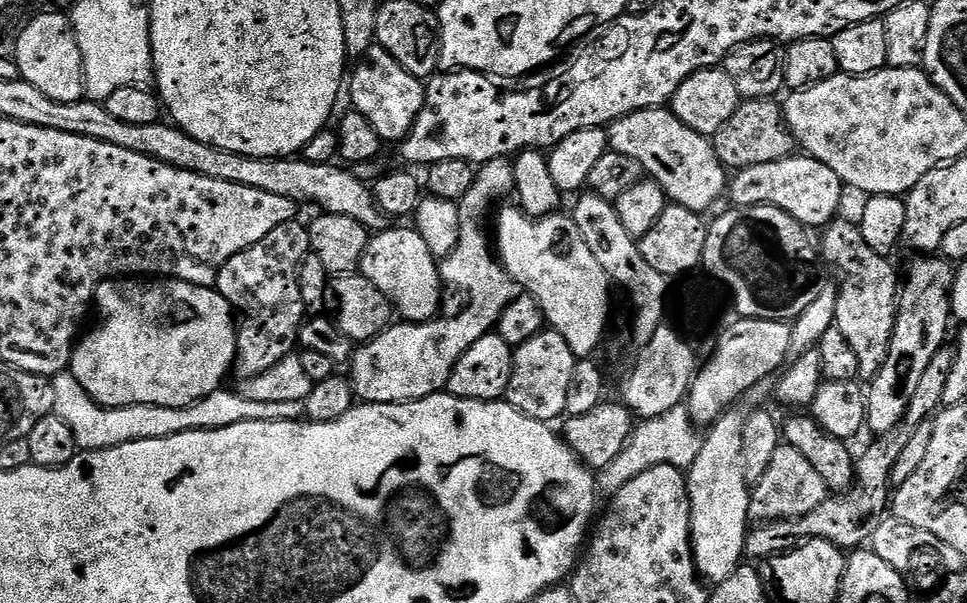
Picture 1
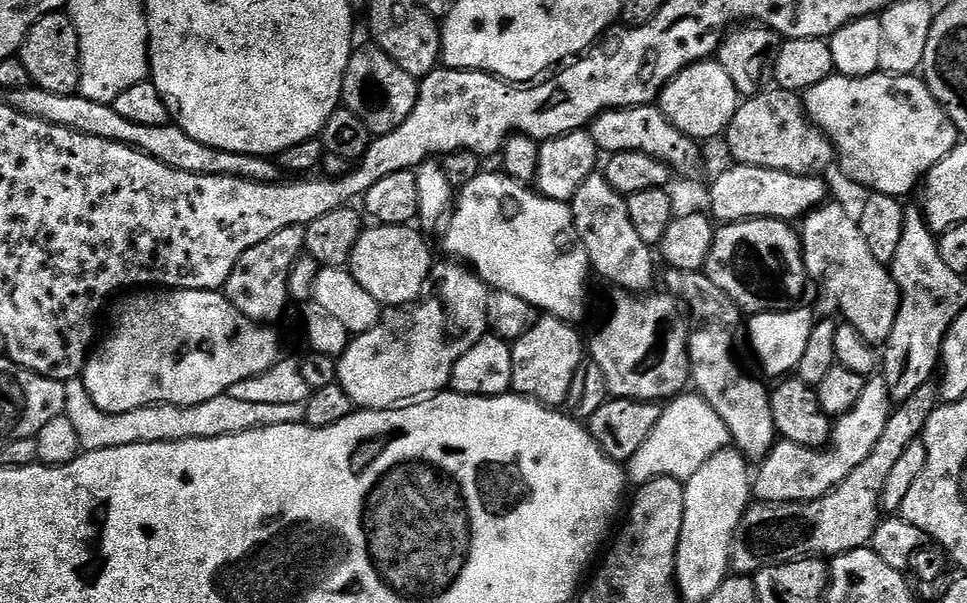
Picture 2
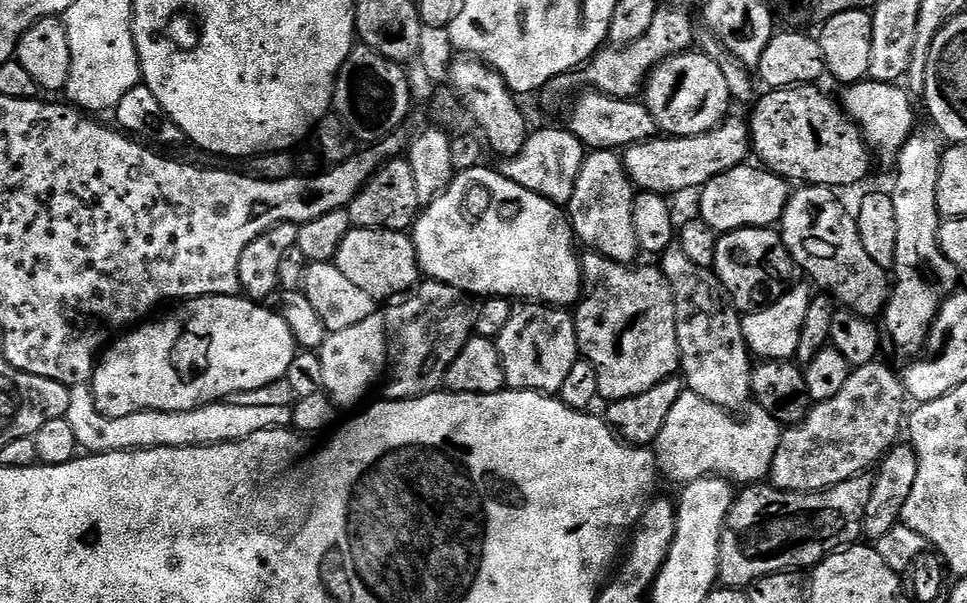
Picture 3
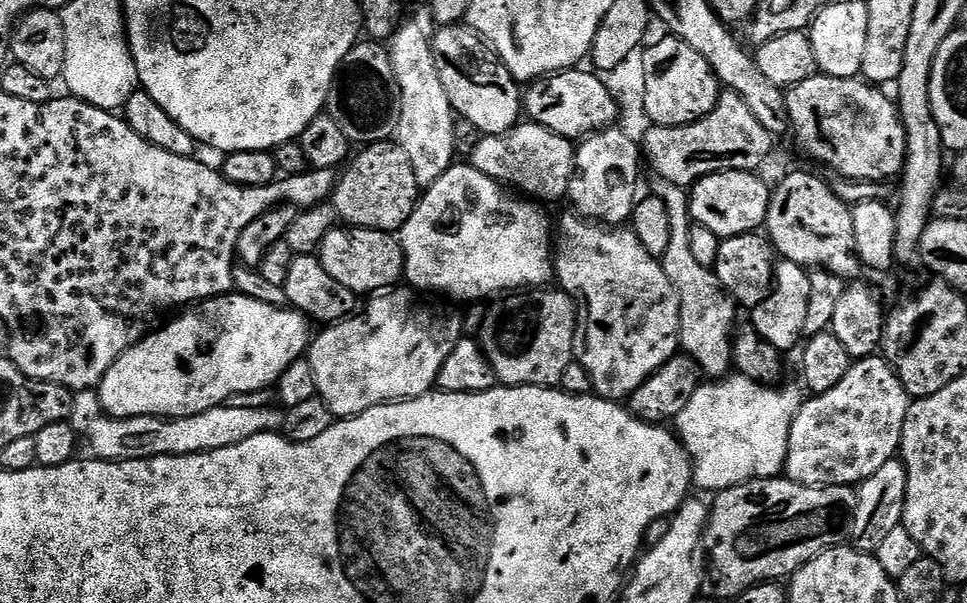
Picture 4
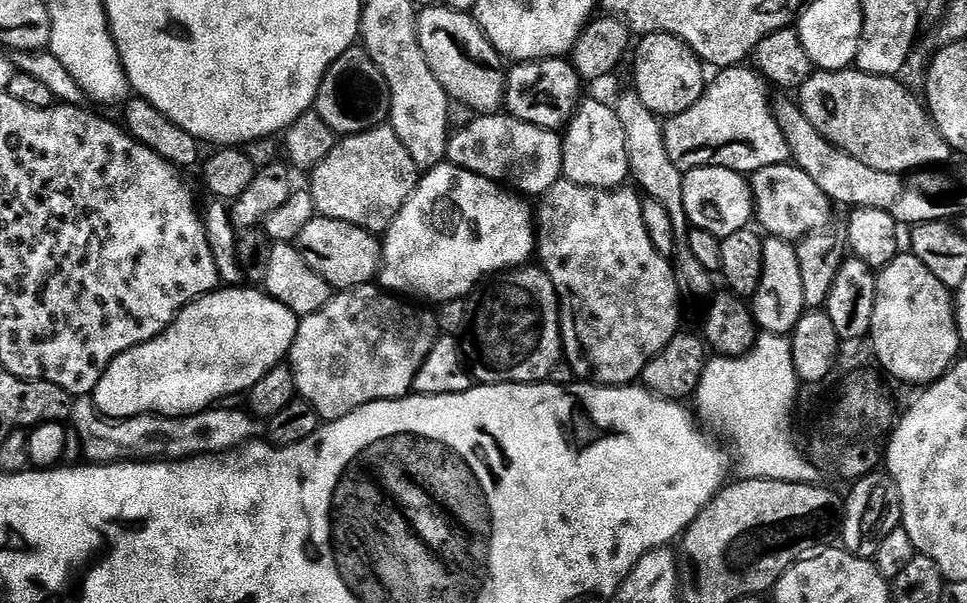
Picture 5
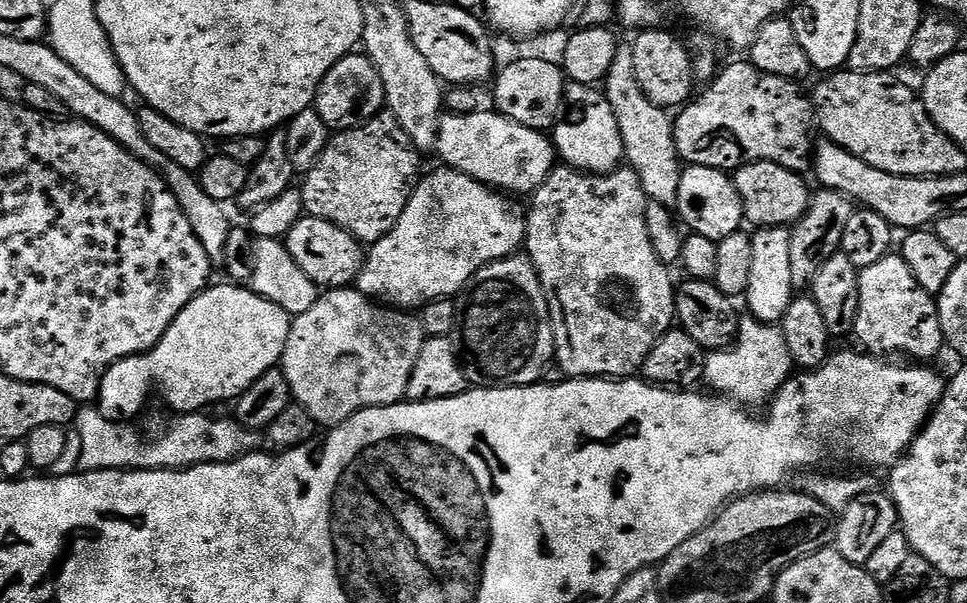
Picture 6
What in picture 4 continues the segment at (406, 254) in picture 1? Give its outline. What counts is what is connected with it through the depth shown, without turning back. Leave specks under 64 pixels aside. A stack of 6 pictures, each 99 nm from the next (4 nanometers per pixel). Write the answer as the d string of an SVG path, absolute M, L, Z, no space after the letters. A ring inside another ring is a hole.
M337 226L322 238L318 255L326 274L357 294L383 293L401 283L404 275L404 250L399 239L390 232Z

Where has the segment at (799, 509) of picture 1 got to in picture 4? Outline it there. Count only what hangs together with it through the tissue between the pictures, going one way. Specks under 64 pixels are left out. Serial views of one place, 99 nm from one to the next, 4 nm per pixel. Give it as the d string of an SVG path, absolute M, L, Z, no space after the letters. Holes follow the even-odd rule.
M883 355L855 361L834 390L815 393L803 401L790 426L783 475L815 488L860 485L899 453L909 403L896 369Z

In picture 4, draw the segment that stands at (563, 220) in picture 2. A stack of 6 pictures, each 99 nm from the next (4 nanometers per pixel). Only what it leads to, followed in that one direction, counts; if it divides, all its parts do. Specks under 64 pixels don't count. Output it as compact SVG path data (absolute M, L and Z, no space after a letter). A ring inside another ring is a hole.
M456 162L451 168L446 170L446 174L442 174L442 178L438 178L438 182L434 182L429 188L423 189L422 195L416 201L416 208L410 214L410 218L404 224L402 231L399 233L398 239L400 246L404 250L404 275L405 281L409 280L411 287L416 290L425 288L428 292L441 292L444 296L453 296L456 300L484 300L487 296L492 296L495 292L502 290L524 290L527 288L545 287L554 276L554 262L552 259L552 222L538 208L537 203L519 195L508 191L505 185L501 184L494 178L490 178L486 174L482 174L478 169L473 168L471 163Z

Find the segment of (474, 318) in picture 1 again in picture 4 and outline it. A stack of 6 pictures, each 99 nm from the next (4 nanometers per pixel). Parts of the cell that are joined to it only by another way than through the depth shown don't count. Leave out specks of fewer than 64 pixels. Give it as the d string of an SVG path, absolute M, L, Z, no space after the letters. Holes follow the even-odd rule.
M392 290L387 294L373 295L372 304L366 305L364 312L362 308L339 322L329 323L325 327L328 329L317 340L315 337L311 341L306 359L314 370L316 394L318 399L326 402L333 417L360 416L379 404L411 400L414 396L427 396L433 391L442 362L450 358L450 350L454 350L454 346L458 346L458 342L465 335L464 324L450 309L443 308L440 304L423 304L422 301L416 300L415 291L407 291L396 293L396 290ZM404 304L418 324L418 338L416 338L418 342L414 346L410 338L402 334L400 328L402 326L400 322L404 320Z

